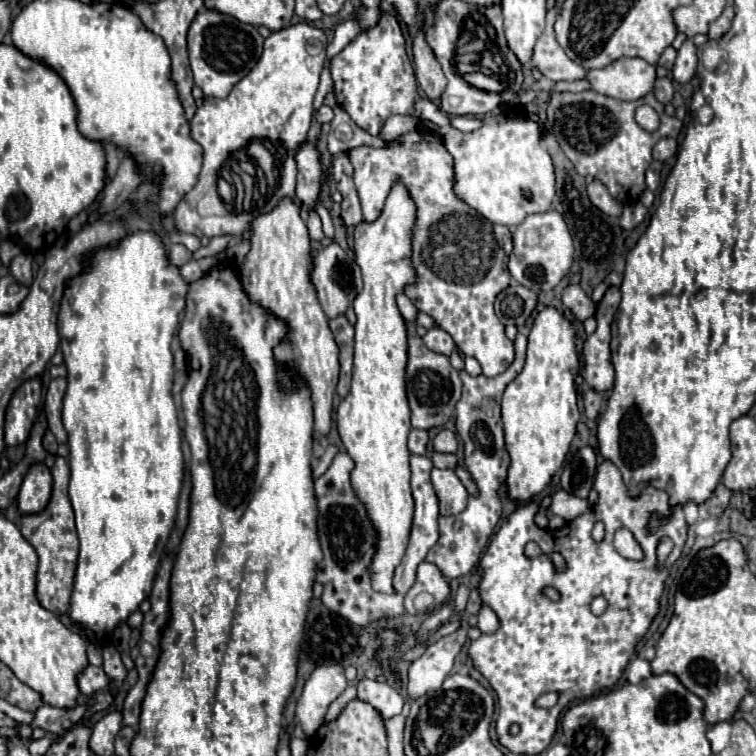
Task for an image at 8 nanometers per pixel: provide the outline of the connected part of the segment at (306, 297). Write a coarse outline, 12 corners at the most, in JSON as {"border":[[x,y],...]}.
{"border":[[281,198],[251,220],[241,282],[289,326],[275,358],[331,428],[339,348],[311,284],[311,238]]}

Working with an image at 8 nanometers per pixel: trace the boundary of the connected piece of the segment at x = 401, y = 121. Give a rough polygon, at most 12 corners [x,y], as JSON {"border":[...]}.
{"border":[[391,116],[381,138],[395,140],[417,128],[413,116]]}

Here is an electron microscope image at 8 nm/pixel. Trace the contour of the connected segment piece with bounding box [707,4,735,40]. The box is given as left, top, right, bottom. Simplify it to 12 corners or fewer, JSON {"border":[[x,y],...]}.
{"border":[[733,6],[709,24],[709,40],[719,40],[733,22]]}

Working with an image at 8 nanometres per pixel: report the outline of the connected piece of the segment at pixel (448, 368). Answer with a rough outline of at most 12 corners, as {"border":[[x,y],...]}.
{"border":[[409,336],[411,424],[443,426],[461,398],[449,358]]}

